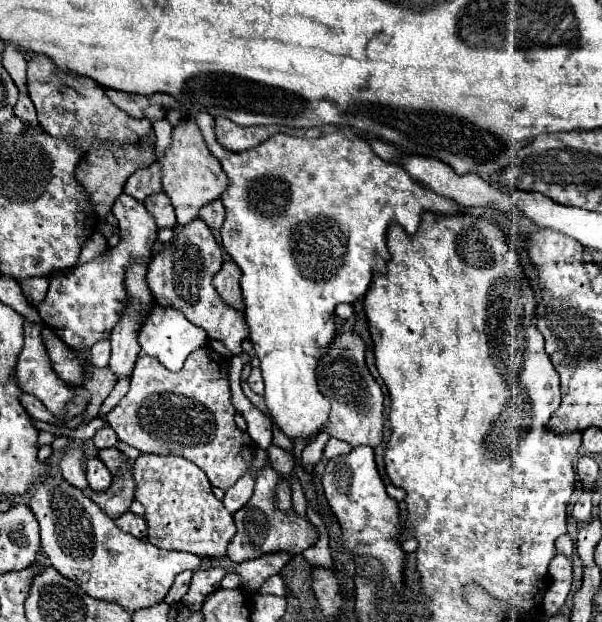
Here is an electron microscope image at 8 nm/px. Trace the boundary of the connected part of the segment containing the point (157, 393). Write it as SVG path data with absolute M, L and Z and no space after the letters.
M206 345L192 351L184 367L176 373L168 371L156 359L142 355L132 373L130 391L122 397L118 407L106 415L106 421L114 427L120 441L140 453L180 455L196 463L214 487L230 489L246 475L254 451L258 449L250 435L236 427L234 413L228 359Z

